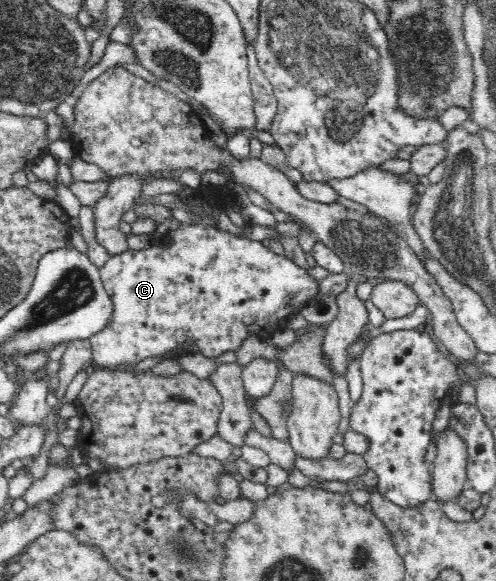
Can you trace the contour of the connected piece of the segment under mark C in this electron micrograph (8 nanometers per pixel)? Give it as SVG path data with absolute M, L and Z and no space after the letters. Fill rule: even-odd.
M180 224L180 228L176 231L173 238L167 241L156 241L154 245L142 251L128 250L120 255L110 256L109 261L99 269L103 286L110 294L114 304L114 311L110 323L100 333L96 333L90 337L91 350L93 355L93 366L99 368L119 368L126 365L137 364L146 357L156 357L156 355L166 355L171 353L181 355L185 353L202 353L206 357L216 357L220 353L226 351L234 351L240 347L241 343L246 339L262 340L271 335L275 330L285 327L287 319L294 313L301 311L301 307L307 301L314 299L320 293L320 280L308 274L308 271L289 258L284 258L273 250L268 250L263 243L248 240L248 238L238 238L236 234L230 234L226 231L219 230L216 226L207 226L204 224L184 225Z

